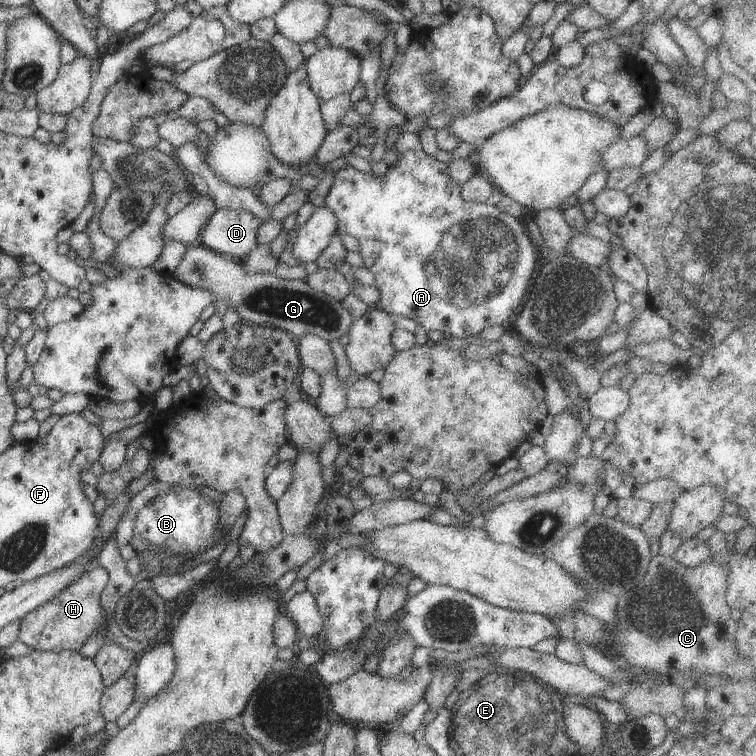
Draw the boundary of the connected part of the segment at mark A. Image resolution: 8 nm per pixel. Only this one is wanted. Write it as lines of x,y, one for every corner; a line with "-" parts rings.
402,131
398,135
393,148
401,155
393,165
388,167
384,176
379,176
374,172
364,173
348,165
333,174
332,186
324,199
325,205
336,215
337,232
354,236
360,245
359,254
362,257
362,262
374,275
374,286
380,291
380,299
376,306
395,316
412,318
418,325
422,325
427,330
440,331
444,334
444,338
468,338
468,336
477,335
484,328
494,326
494,324
504,324
511,314
520,315
524,304
528,301
530,292
532,292
534,279
539,275
538,270
542,268
542,264
547,264
550,260
550,258
541,256
534,248
535,246
530,240
533,234
526,234
527,229
524,223
521,223
516,217
500,212
495,205
489,205
487,202
477,203
464,200
464,197
460,194
460,185
448,175
449,165
438,161
436,156
429,155
423,149
418,133

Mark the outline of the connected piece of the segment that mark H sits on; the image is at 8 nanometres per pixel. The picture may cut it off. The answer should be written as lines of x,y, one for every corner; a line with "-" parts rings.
101,566
84,572
57,595
21,618
18,640
32,650
60,652
79,651
86,639
96,631
106,631
107,636
110,636
100,604
101,592
108,579
109,574

